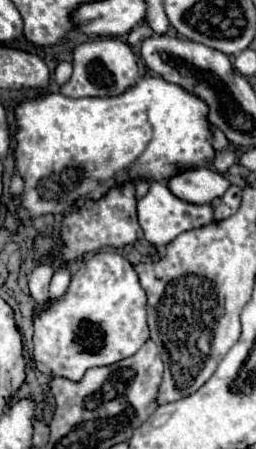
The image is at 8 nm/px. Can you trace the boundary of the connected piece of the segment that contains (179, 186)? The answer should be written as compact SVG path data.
M208 166L186 170L170 180L172 194L190 204L212 204L212 200L222 198L228 188L230 182Z

